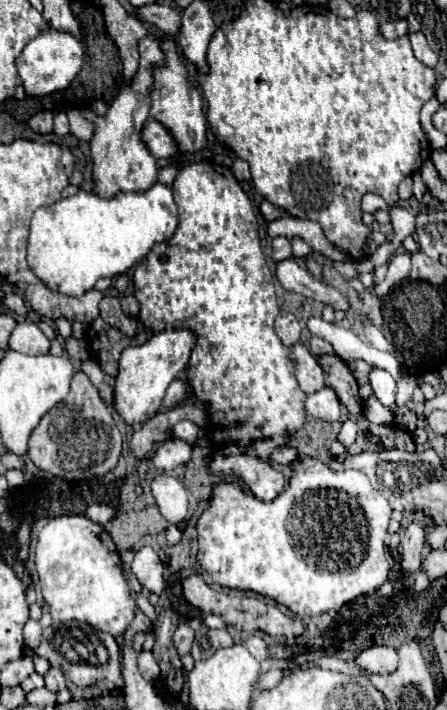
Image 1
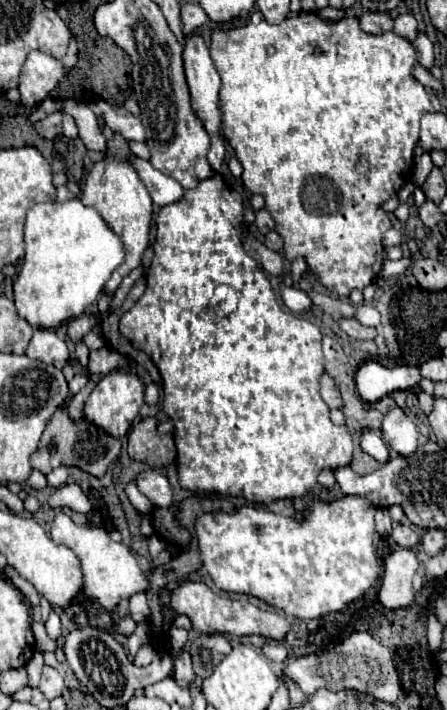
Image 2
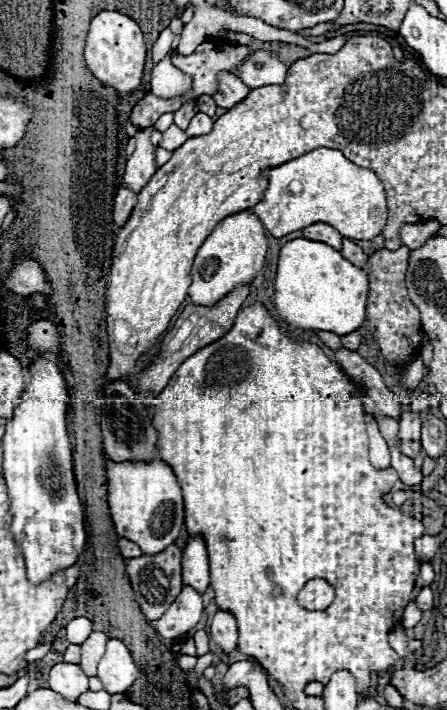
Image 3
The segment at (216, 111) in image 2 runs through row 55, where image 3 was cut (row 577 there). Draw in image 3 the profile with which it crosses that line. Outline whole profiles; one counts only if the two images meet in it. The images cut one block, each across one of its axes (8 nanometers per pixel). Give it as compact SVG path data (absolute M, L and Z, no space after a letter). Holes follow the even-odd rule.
M202 536L188 538L188 544L184 546L182 554L182 574L184 574L184 584L196 588L198 592L204 592L208 588L210 582L208 554Z

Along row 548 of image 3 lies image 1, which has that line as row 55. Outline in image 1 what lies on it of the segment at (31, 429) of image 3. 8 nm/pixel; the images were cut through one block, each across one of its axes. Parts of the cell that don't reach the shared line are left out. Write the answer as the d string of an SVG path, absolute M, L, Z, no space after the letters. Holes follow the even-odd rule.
M48 28L24 46L22 54L16 58L16 66L28 96L48 96L52 92L58 92L70 86L74 76L80 72L82 60L84 60L84 50L80 40L76 40L68 32L56 32Z

